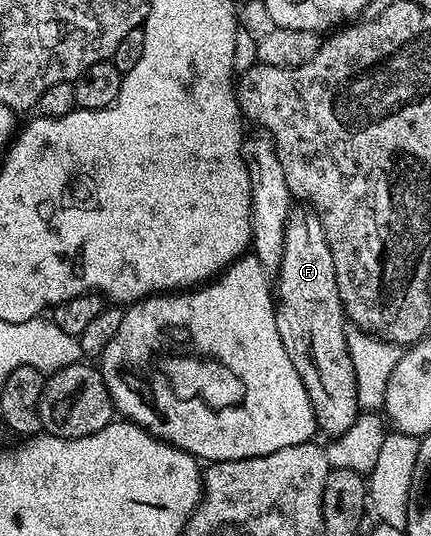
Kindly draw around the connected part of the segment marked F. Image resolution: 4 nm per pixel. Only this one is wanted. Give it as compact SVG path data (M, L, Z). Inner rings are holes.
M298 208L287 215L285 246L277 269L277 334L281 334L289 359L297 374L301 374L318 431L324 432L327 438L334 438L345 434L361 413L353 362L347 348L349 328L345 323L333 270L333 254L325 230L314 211Z

